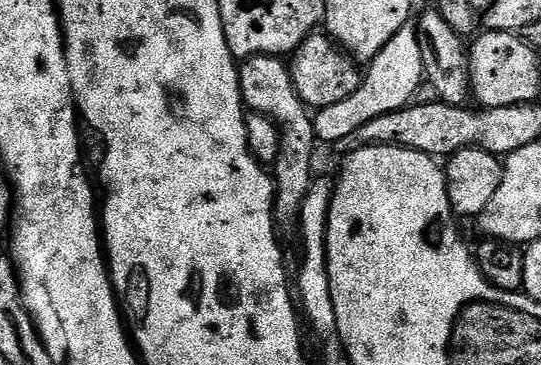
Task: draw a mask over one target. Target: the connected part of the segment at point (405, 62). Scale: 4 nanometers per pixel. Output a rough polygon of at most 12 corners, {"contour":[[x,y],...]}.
{"contour":[[416,28],[398,29],[346,101],[315,112],[340,143],[409,106],[425,83]]}

